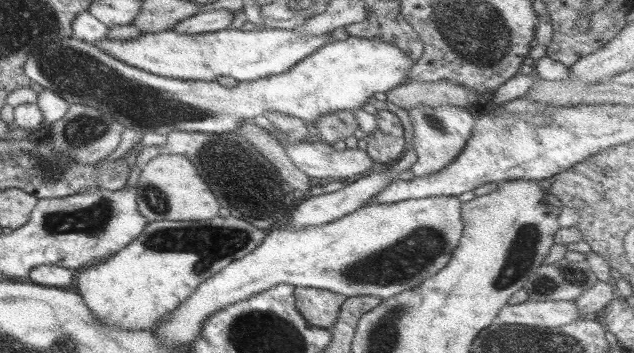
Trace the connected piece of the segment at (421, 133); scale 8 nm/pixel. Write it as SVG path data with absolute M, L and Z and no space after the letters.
M415 106L408 108L410 120L412 120L412 146L416 153L416 162L411 166L410 172L414 177L424 177L438 173L442 167L450 165L450 162L458 156L465 145L474 126L472 109L463 109L458 106Z

